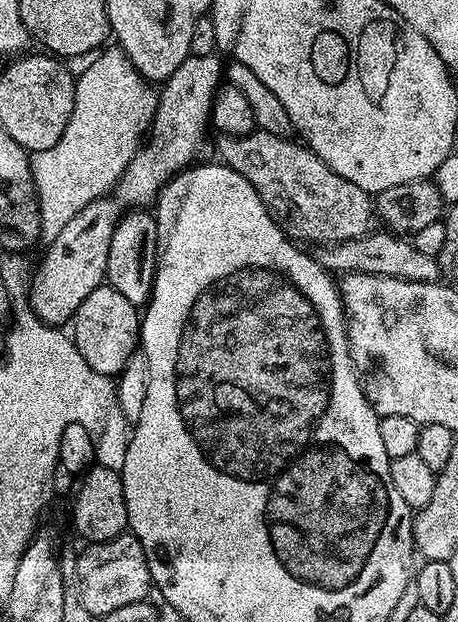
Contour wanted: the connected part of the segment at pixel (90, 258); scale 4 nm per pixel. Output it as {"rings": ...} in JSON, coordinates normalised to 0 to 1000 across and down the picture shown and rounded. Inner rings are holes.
{"rings":[[[476,87],[465,88],[410,88],[386,111],[352,135],[345,148],[345,166],[341,169],[338,190],[325,206],[325,222],[306,235],[282,265],[264,278],[247,312],[236,310],[218,320],[207,320],[199,328],[186,330],[181,336],[127,375],[120,386],[105,389],[94,410],[94,418],[74,431],[66,444],[66,479],[68,494],[76,506],[94,519],[114,523],[138,523],[138,518],[162,514],[164,498],[203,471],[203,465],[227,460],[234,445],[234,421],[238,420],[238,387],[247,387],[251,365],[260,359],[273,336],[321,336],[347,318],[347,309],[362,301],[365,293],[380,281],[408,273],[410,268],[437,260],[443,241],[454,241],[452,211],[461,195],[461,170],[469,146],[483,137],[491,121],[489,96],[478,96]]]}

